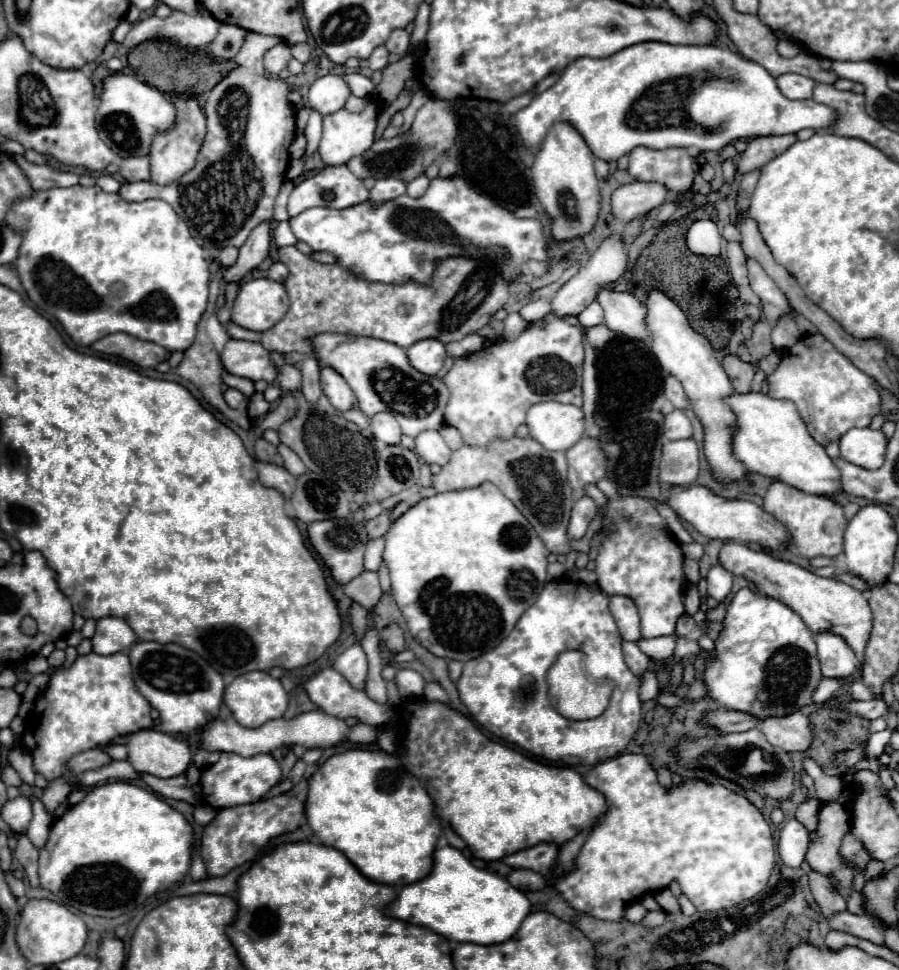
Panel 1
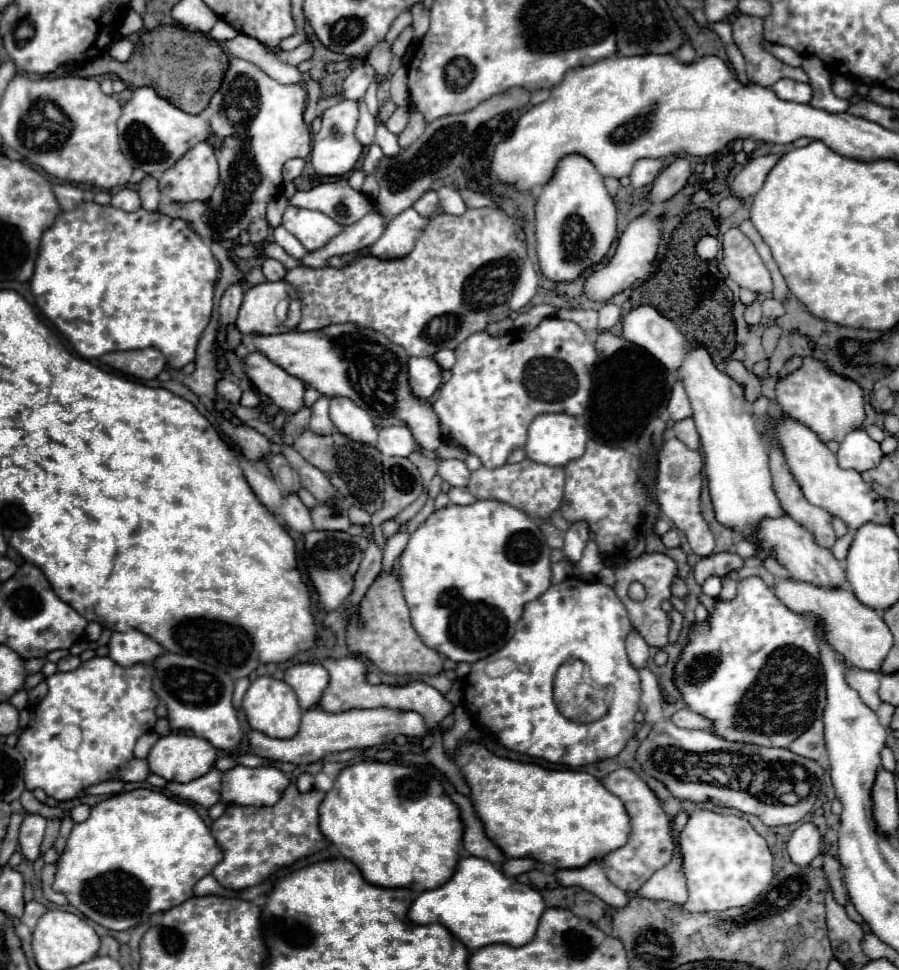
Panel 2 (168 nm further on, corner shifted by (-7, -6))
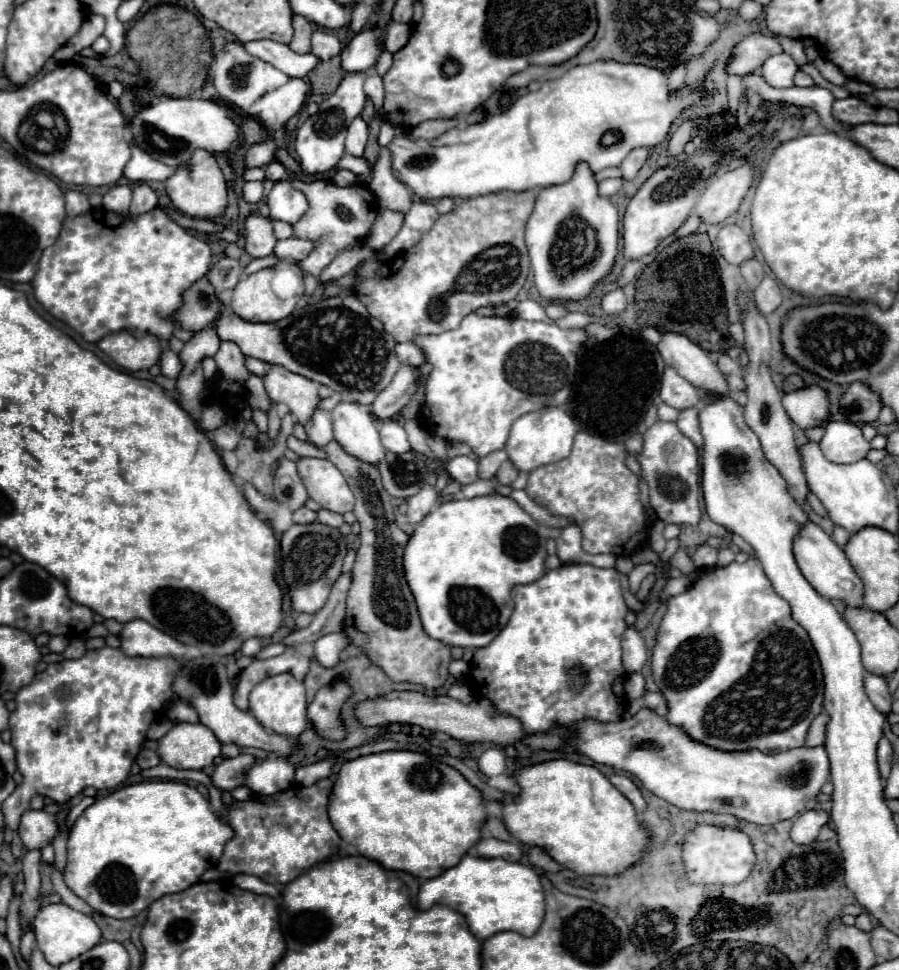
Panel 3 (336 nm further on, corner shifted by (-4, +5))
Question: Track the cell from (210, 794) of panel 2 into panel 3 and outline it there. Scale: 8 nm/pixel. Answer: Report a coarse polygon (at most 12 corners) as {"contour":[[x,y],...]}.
{"contour":[[240,754],[224,758],[210,780],[220,790],[242,786],[244,772],[256,762]]}

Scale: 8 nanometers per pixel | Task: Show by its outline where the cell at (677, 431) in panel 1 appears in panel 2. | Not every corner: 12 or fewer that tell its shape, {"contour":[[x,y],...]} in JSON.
{"contour":[[693,419],[677,421],[671,435],[693,451],[699,449],[699,433]]}

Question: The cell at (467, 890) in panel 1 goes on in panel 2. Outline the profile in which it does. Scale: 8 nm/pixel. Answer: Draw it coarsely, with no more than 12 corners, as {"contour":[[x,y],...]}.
{"contour":[[463,857],[409,909],[467,949],[521,947],[543,897],[491,861]]}

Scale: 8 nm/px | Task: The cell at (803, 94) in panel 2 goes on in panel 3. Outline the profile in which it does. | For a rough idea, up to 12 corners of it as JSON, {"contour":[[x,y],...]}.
{"contour":[[786,54],[770,56],[762,76],[774,88],[794,86],[796,62]]}

